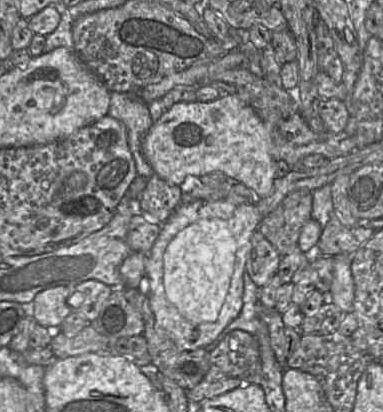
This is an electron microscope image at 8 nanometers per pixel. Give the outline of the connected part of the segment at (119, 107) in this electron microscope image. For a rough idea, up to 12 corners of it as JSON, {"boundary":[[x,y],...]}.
{"boundary":[[112,91],[108,115],[126,126],[137,174],[155,173],[142,151],[153,124],[140,91]]}

